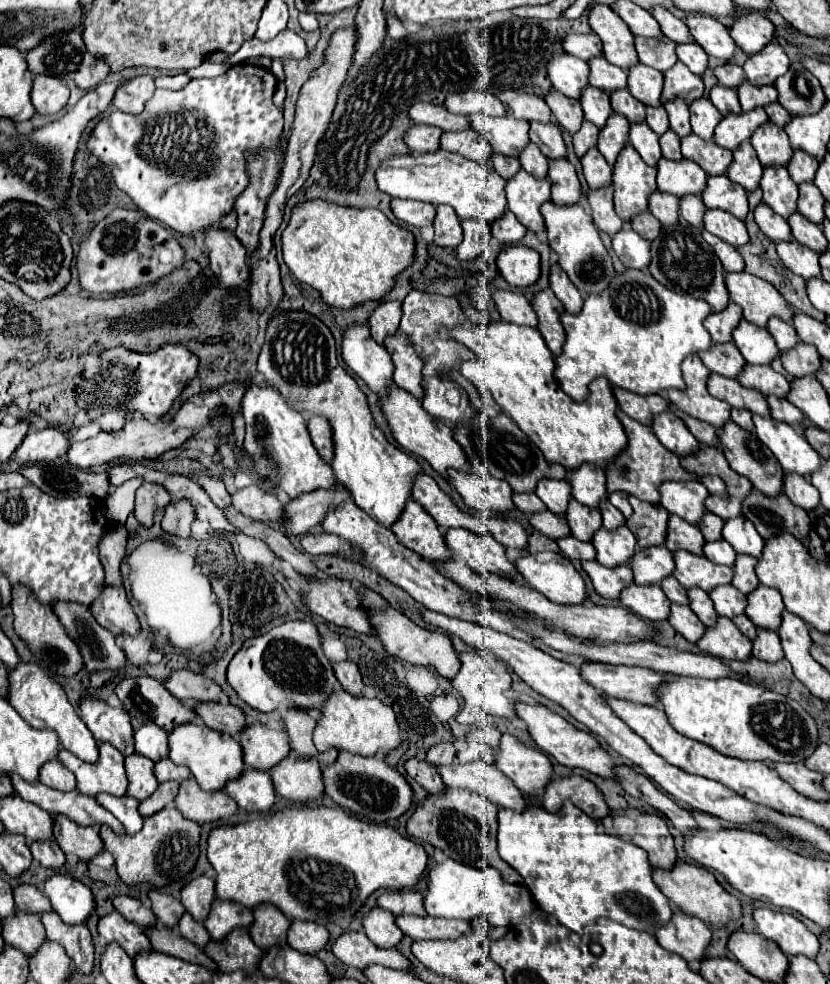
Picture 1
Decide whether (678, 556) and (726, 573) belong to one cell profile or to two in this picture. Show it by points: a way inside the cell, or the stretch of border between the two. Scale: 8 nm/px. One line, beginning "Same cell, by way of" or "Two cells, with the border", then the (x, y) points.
Same cell, by way of (700, 568), (715, 578), (724, 569)

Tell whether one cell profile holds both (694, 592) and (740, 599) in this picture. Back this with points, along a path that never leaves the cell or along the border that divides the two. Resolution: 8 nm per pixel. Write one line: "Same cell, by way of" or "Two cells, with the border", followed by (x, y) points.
Two cells, with the border (708, 592), (709, 597), (713, 602), (715, 611), (718, 613), (718, 616)

